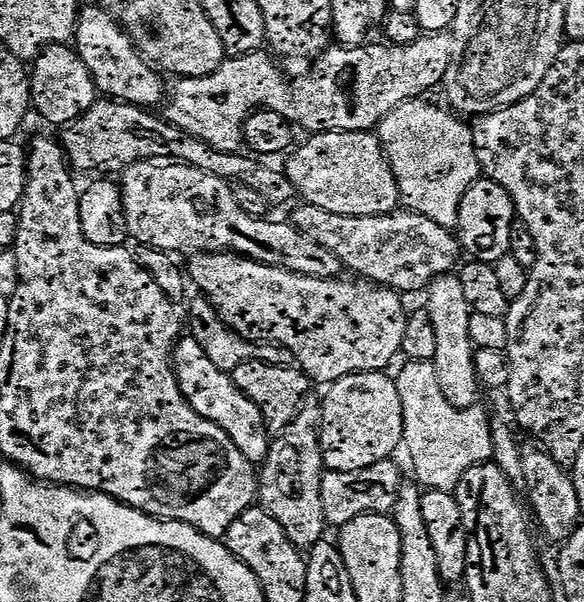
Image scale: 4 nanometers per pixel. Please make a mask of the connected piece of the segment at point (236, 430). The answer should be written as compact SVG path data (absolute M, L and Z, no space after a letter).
M185 335L176 348L175 367L182 390L200 415L207 416L209 420L225 428L246 454L246 458L251 460L253 465L260 466L268 456L268 436L264 433L264 420L260 417L261 405L246 398L243 391L240 393L238 389L232 388L227 392L224 389L232 384L229 373L212 359L203 343L193 336Z

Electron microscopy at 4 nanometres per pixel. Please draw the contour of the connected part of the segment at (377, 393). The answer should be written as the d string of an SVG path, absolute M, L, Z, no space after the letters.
M356 370L351 374L344 374L340 381L333 386L332 392L336 395L336 401L327 405L326 420L328 416L328 442L330 450L330 464L333 469L365 468L374 466L378 462L395 457L396 451L401 451L404 441L404 397L399 383L388 377L384 370Z

